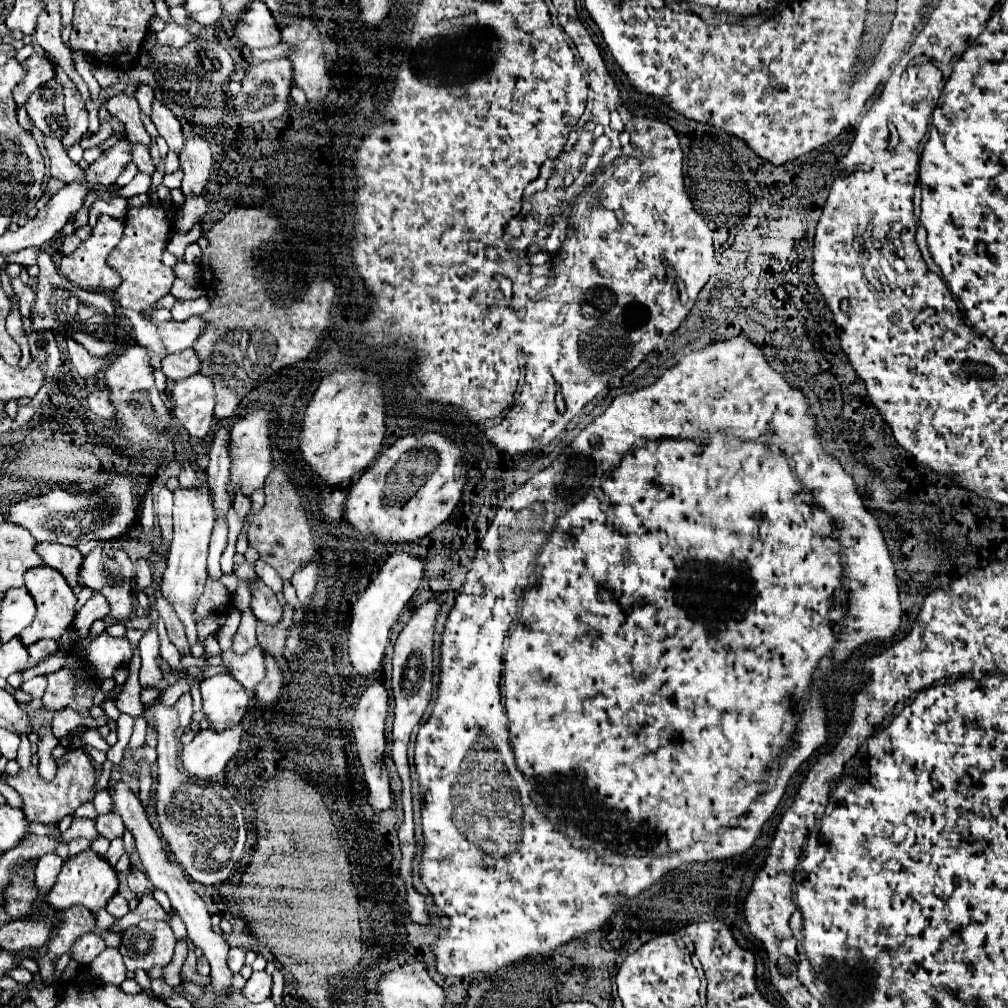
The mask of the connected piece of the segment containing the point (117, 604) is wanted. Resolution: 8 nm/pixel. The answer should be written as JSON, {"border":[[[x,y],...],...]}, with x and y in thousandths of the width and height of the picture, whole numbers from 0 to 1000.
{"border":[[[94,544],[84,552],[84,581],[100,587],[108,595],[110,611],[118,617],[126,617],[132,607],[134,607],[134,591],[132,591],[132,571],[134,571],[134,562],[128,556],[128,552],[122,546],[114,544]]]}

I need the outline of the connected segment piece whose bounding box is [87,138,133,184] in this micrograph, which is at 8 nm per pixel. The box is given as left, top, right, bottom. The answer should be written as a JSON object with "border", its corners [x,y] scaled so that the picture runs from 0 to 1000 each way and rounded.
{"border":[[[122,137],[116,139],[114,145],[104,149],[102,155],[88,165],[86,183],[96,183],[96,179],[104,179],[104,183],[108,183],[108,179],[116,179],[118,173],[124,169],[124,165],[132,159],[130,149],[132,143],[128,139]]]}

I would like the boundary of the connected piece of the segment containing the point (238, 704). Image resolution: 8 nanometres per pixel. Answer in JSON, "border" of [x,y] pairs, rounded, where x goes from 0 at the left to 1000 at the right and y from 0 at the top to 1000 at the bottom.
{"border":[[[229,669],[203,673],[199,677],[199,690],[203,710],[215,726],[239,716],[247,702],[247,690],[241,679],[237,679]]]}

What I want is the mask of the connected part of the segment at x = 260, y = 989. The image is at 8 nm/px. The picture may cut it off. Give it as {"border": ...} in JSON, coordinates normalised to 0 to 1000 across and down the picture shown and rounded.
{"border":[[[261,962],[261,964],[251,964],[241,984],[249,994],[261,994],[263,990],[269,988],[269,980],[271,980],[271,970]]]}

